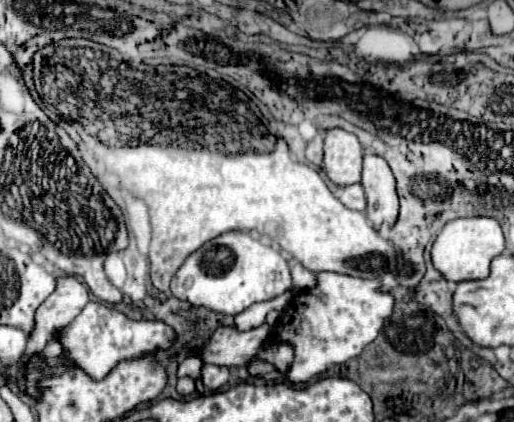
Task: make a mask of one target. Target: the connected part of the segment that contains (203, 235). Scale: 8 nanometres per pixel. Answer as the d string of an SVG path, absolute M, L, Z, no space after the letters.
M65 39L57 45L39 49L33 57L33 73L37 93L43 101L51 101L51 111L57 111L67 123L71 123L85 143L107 145L113 155L111 171L119 175L121 187L129 189L149 205L153 225L153 239L149 247L151 281L159 291L169 291L171 277L193 251L207 241L237 229L255 229L273 239L313 273L335 271L363 279L377 279L385 273L399 275L403 271L415 271L415 267L379 235L361 211L347 209L329 191L323 177L313 167L291 161L287 143L269 133L261 121L259 107L227 81L211 79L191 67L157 65L147 71L137 71L123 61L119 51L89 39Z

